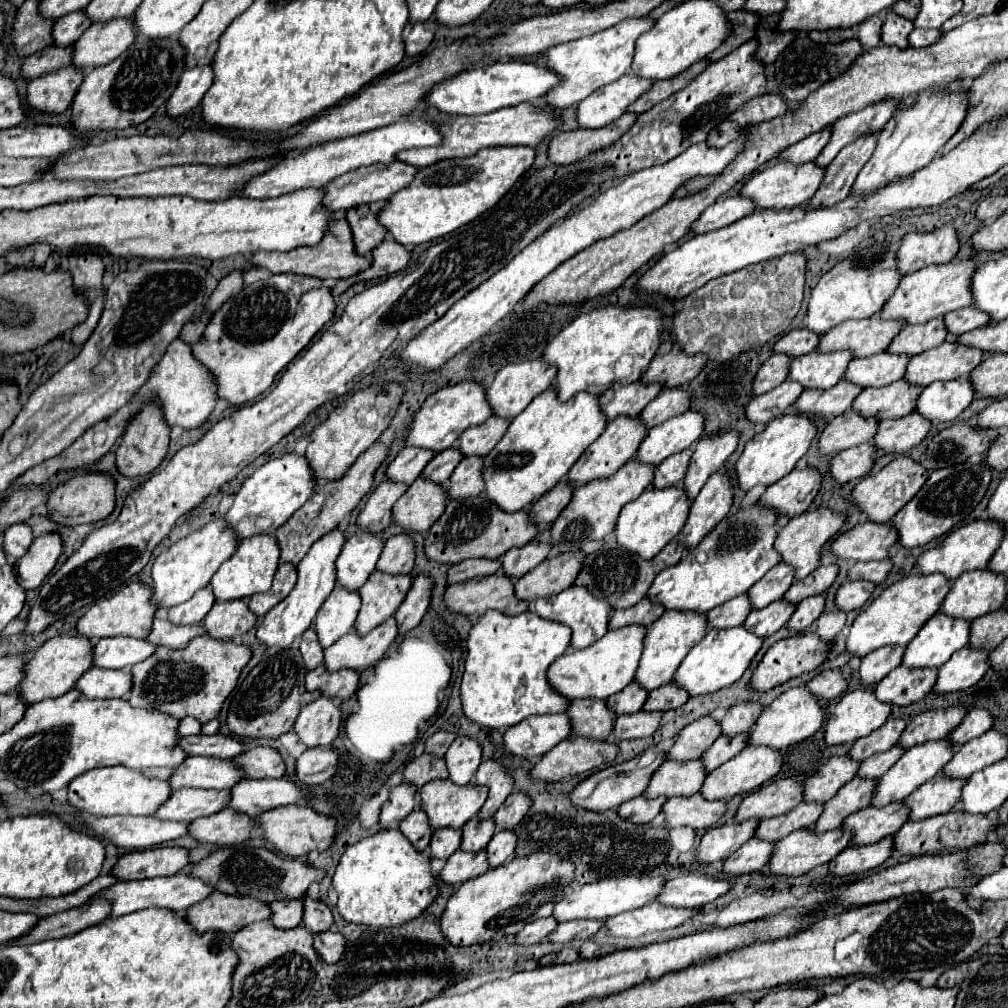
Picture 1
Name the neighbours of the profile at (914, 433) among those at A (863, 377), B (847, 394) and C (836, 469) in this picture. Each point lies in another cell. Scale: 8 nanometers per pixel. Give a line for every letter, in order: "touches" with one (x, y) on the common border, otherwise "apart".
A: apart
B: apart
C: touches (875, 448)

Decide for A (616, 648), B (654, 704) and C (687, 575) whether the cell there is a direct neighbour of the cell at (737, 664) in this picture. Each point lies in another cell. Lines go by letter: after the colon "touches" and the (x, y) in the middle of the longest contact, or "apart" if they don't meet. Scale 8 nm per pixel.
A: apart
B: touches (681, 687)
C: apart

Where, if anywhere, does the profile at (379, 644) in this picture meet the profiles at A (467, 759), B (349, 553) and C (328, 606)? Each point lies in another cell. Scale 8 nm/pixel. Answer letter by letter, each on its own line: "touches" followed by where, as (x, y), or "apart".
A: apart
B: apart
C: touches (338, 638)

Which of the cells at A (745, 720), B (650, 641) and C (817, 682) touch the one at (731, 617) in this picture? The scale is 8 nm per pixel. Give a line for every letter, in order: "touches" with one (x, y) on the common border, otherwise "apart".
A: apart
B: touches (706, 621)
C: apart

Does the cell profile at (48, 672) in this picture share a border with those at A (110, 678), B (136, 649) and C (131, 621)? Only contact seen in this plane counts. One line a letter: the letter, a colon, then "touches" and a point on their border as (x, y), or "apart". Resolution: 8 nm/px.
A: touches (80, 676)
B: touches (91, 654)
C: touches (84, 637)

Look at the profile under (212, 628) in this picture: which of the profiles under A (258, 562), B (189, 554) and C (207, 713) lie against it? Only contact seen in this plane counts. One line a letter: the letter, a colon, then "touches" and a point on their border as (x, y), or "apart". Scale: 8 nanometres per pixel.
A: touches (231, 600)
B: apart
C: touches (219, 639)

